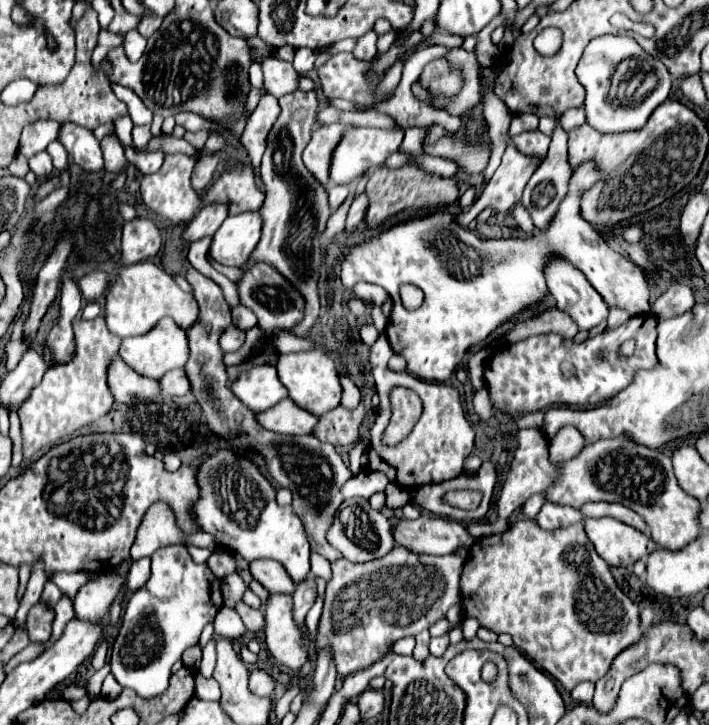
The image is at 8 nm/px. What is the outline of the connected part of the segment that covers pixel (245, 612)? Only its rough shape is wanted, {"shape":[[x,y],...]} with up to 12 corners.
{"shape":[[238,603],[236,613],[250,633],[264,627],[262,609]]}

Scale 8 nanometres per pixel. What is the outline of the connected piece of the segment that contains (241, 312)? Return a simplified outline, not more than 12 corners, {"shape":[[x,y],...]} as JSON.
{"shape":[[248,307],[232,309],[232,323],[246,331],[256,325],[256,315]]}

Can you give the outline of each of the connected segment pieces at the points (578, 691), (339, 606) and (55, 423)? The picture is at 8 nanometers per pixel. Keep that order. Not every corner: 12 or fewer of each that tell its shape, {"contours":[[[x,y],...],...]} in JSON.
{"contours":[[[582,682],[571,691],[578,703],[591,703],[594,683]],[[458,555],[332,561],[314,639],[340,677],[460,601]],[[74,321],[72,359],[18,407],[24,465],[106,415],[120,337]]]}

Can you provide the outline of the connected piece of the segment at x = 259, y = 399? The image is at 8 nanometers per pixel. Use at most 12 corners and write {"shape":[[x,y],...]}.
{"shape":[[270,363],[240,373],[228,387],[248,409],[286,397]]}

